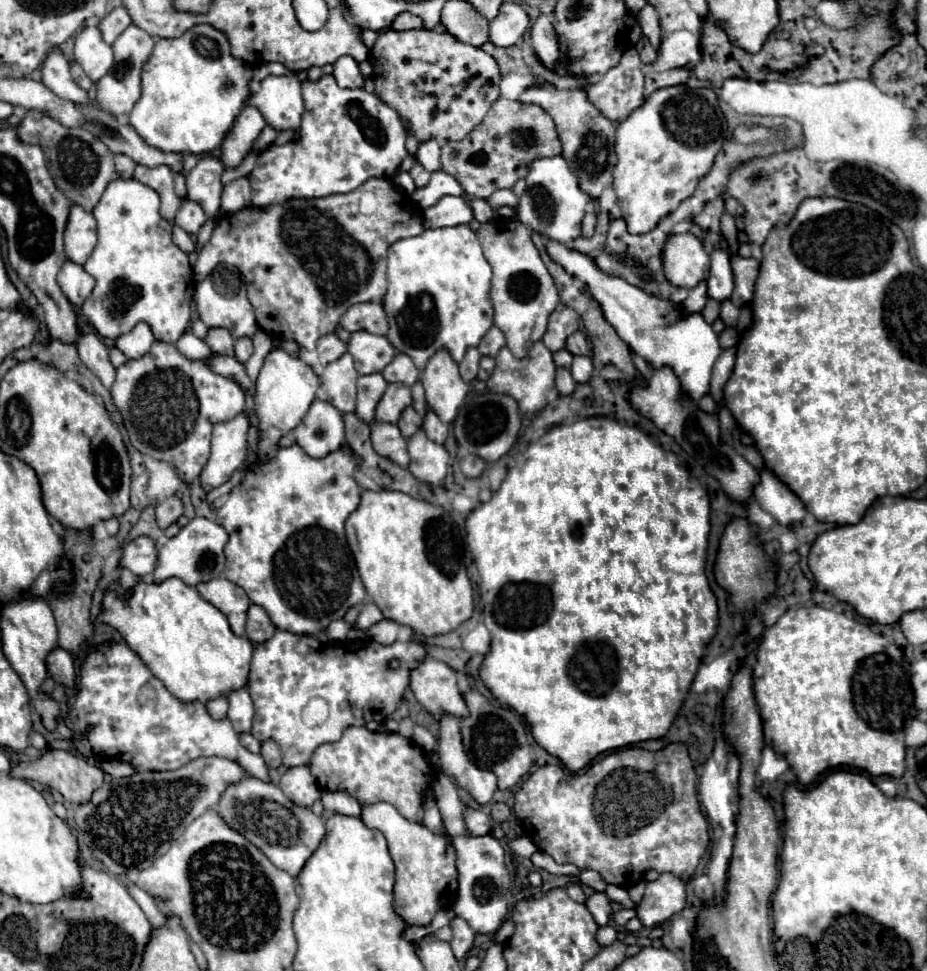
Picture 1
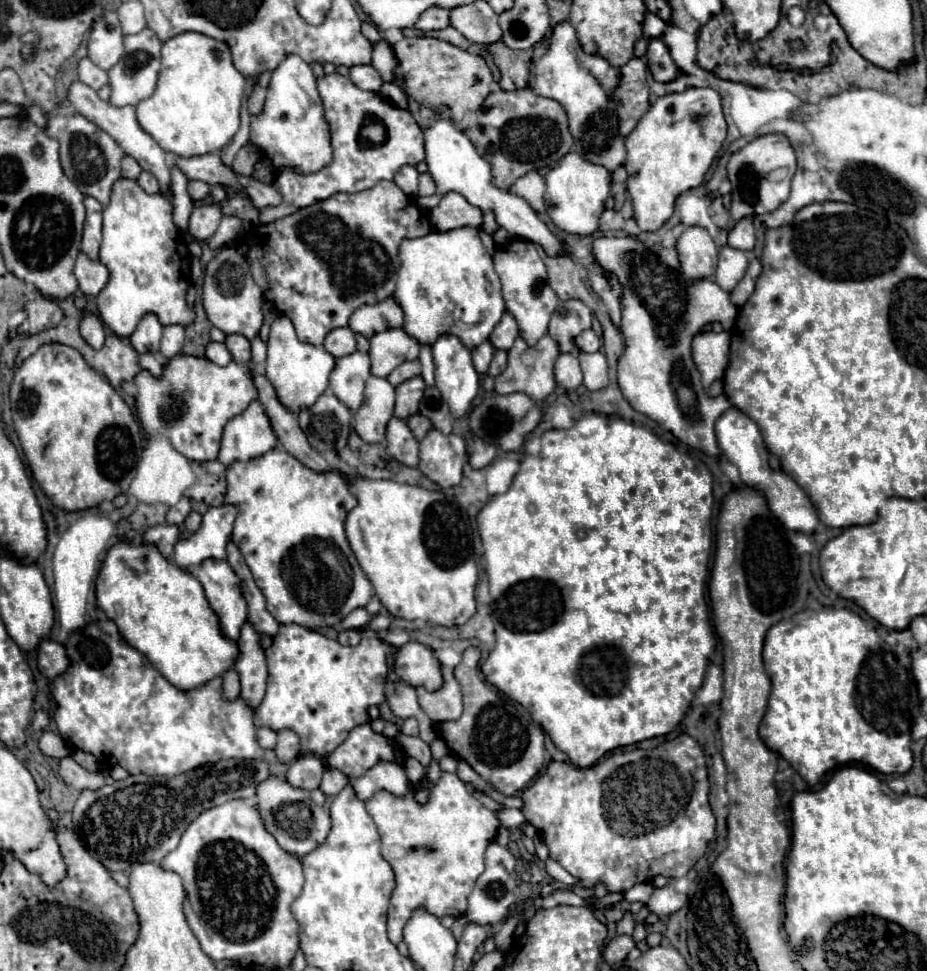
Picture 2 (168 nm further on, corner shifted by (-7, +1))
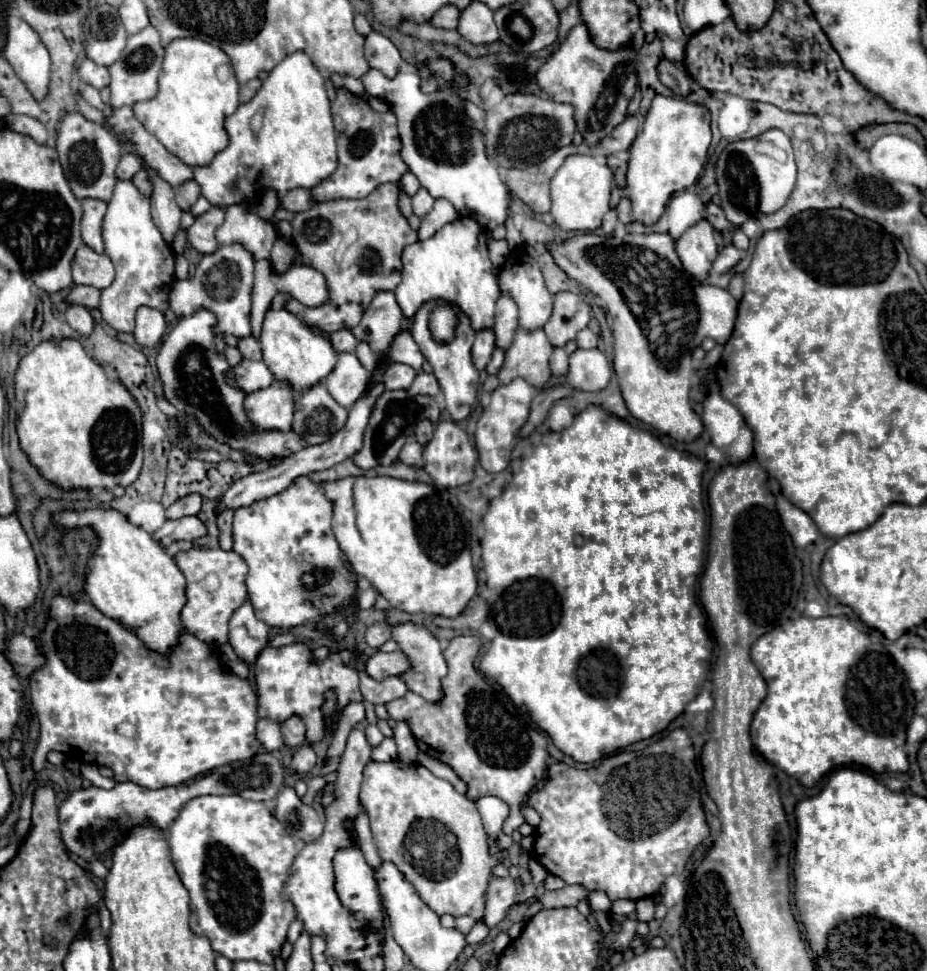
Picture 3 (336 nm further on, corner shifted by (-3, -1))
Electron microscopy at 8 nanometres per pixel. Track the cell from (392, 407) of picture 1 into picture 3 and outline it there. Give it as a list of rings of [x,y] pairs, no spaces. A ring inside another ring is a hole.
[[[417,373],[413,385],[409,387],[409,393],[411,395],[429,395],[429,397],[437,397],[439,395],[439,383],[435,379],[435,375],[431,373]]]

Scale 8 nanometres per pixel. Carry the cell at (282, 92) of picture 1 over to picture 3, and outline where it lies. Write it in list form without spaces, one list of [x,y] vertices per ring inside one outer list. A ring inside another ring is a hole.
[[[303,51],[285,57],[263,81],[257,95],[241,103],[233,115],[225,119],[229,143],[215,155],[211,165],[193,167],[193,181],[199,183],[201,195],[215,207],[233,203],[253,203],[257,191],[273,189],[281,199],[287,191],[303,187],[313,189],[337,169],[337,145],[331,117],[331,105],[325,89],[325,77],[317,71]],[[265,107],[263,127],[255,137],[251,133],[251,117]]]

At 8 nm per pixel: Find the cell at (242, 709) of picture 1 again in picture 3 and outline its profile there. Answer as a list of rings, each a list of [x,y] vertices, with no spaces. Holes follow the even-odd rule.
[[[243,603],[229,621],[229,643],[235,653],[253,663],[263,647],[269,643],[269,625],[255,617],[251,603]]]

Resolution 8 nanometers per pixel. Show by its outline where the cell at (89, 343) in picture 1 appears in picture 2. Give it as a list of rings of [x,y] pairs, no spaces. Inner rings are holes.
[[[85,313],[79,327],[81,327],[81,337],[93,349],[101,349],[105,345],[105,329],[103,329],[103,323],[99,321],[99,317],[95,317],[93,313]]]

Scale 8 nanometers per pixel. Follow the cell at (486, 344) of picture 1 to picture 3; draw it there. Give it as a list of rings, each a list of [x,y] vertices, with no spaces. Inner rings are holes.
[[[501,295],[497,299],[495,325],[493,325],[493,331],[497,335],[497,345],[507,349],[513,343],[515,329],[517,329],[517,305],[511,297]]]

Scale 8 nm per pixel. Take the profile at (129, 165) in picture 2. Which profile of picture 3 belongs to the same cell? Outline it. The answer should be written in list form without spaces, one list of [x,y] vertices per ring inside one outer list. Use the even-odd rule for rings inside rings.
[[[123,155],[119,165],[117,165],[117,177],[119,179],[131,179],[139,169],[143,167],[143,163],[139,163],[139,159],[135,159],[135,155]]]

